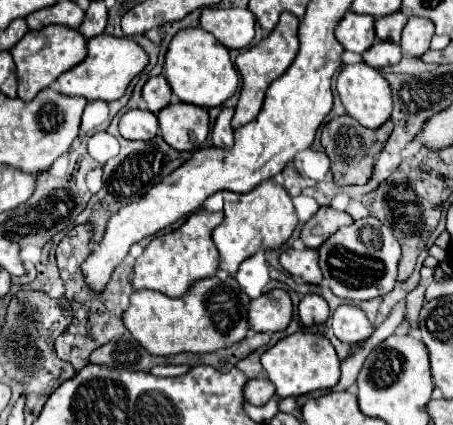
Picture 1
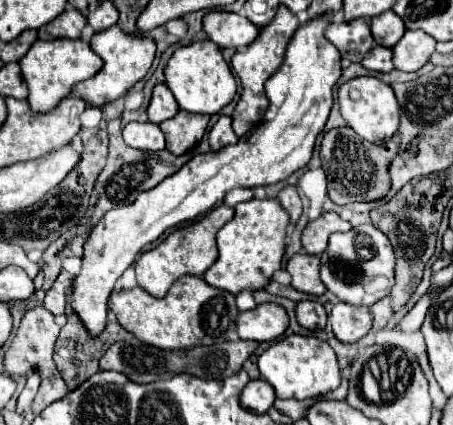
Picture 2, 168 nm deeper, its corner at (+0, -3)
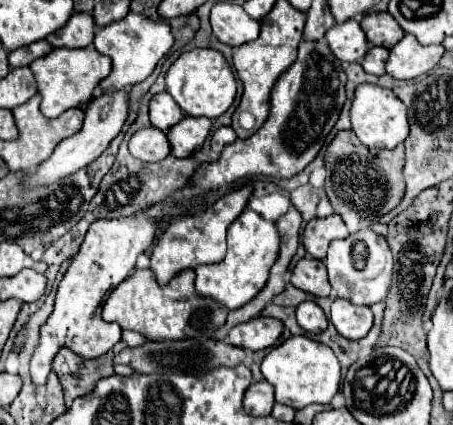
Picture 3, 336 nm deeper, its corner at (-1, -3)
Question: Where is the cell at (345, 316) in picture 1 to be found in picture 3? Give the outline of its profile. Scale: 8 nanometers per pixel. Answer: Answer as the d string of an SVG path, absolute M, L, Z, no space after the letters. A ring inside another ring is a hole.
M335 299L331 305L331 323L345 339L361 339L373 327L373 313L367 305L353 305L345 299Z

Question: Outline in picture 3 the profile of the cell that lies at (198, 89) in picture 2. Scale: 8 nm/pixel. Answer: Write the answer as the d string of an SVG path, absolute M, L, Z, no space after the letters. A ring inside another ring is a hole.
M191 49L185 51L169 69L167 77L167 93L175 99L185 115L191 117L209 117L215 119L223 115L235 101L237 81L235 75L225 61L225 57L215 49Z

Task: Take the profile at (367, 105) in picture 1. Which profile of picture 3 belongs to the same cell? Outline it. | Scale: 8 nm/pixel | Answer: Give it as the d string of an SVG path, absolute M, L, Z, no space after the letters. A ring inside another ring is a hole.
M369 83L359 85L355 91L355 99L351 105L351 123L359 141L369 149L393 149L409 135L407 107L403 105L403 101L393 91Z

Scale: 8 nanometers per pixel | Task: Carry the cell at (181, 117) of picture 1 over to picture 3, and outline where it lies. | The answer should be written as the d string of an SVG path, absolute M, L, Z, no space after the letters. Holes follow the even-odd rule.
M183 117L177 127L171 127L167 139L175 157L189 157L199 151L211 131L211 119L207 117Z

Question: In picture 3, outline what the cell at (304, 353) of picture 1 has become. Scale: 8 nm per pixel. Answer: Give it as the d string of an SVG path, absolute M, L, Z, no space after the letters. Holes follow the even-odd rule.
M291 337L283 341L281 345L273 347L271 353L261 363L263 377L273 385L275 389L275 401L289 405L293 409L303 409L311 403L329 405L335 393L339 391L339 361L335 353L317 341L311 341L307 337Z

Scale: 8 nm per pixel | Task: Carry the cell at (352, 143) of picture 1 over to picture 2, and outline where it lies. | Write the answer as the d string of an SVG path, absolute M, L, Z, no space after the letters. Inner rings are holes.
M352 127L326 131L320 145L320 159L328 175L328 197L338 205L382 199L390 189L388 163L398 153L398 149L400 149L398 135L394 135L384 143L368 143L366 139L360 139L360 135L352 131Z

